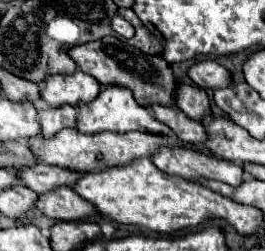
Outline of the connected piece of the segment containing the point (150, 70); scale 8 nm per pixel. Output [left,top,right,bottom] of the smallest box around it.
[68,37,178,107]

